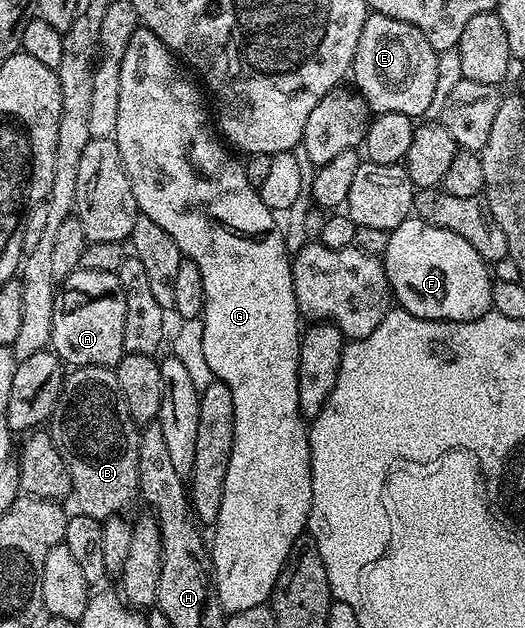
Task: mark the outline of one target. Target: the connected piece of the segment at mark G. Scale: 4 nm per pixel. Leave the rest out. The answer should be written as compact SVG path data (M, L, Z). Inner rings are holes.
M141 25L137 27L134 37L130 39L126 53L118 62L120 65L118 129L114 138L118 145L118 153L122 153L122 165L130 177L130 185L134 189L134 201L138 205L141 216L154 221L154 225L159 225L161 229L166 229L166 233L170 233L170 237L174 237L174 245L178 245L181 256L198 265L198 273L202 273L202 289L204 290L202 349L206 352L206 362L210 364L213 376L219 382L226 384L234 397L234 445L230 453L230 469L226 469L222 509L218 509L218 517L214 524L216 536L210 539L210 567L214 572L216 595L225 612L254 609L254 605L265 605L271 600L274 585L282 573L282 565L286 561L294 541L298 541L298 537L305 534L308 514L312 508L312 454L308 444L308 427L304 416L300 414L298 405L298 353L300 352L300 336L302 334L302 316L298 309L298 301L294 297L292 259L287 251L285 232L280 223L276 224L277 216L259 197L254 197L254 189L244 172L244 163L241 160L236 160L237 156L222 142L221 136L214 126L210 107L208 115L208 107L204 104L203 97L200 96L201 88L199 86L196 88L190 80L184 79L185 68L178 62L177 56L173 55L172 50L149 27Z

